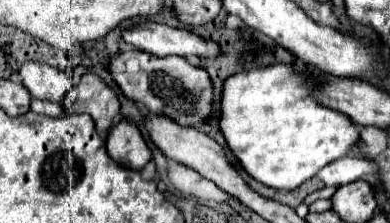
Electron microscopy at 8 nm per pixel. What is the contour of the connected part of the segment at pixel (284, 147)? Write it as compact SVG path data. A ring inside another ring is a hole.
M276 63L264 69L250 69L236 73L224 81L220 129L232 153L256 181L280 191L292 191L304 181L312 179L324 165L346 157L350 149L358 143L360 135L352 119L340 111L322 105L314 97L312 91L318 81L320 75L316 75L316 69L308 69L302 63Z

